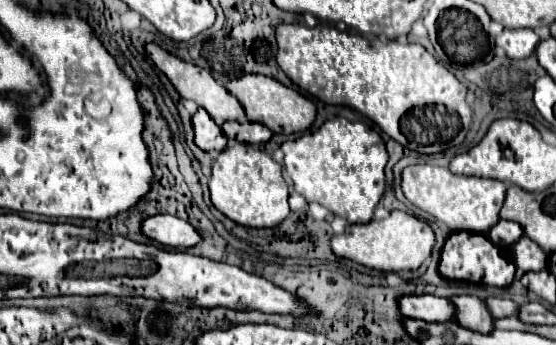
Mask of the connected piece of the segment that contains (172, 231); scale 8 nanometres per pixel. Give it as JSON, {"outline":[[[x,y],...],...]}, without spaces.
{"outline":[[[155,215],[143,221],[143,233],[161,245],[189,249],[201,243],[201,235],[187,221],[173,215]]]}

